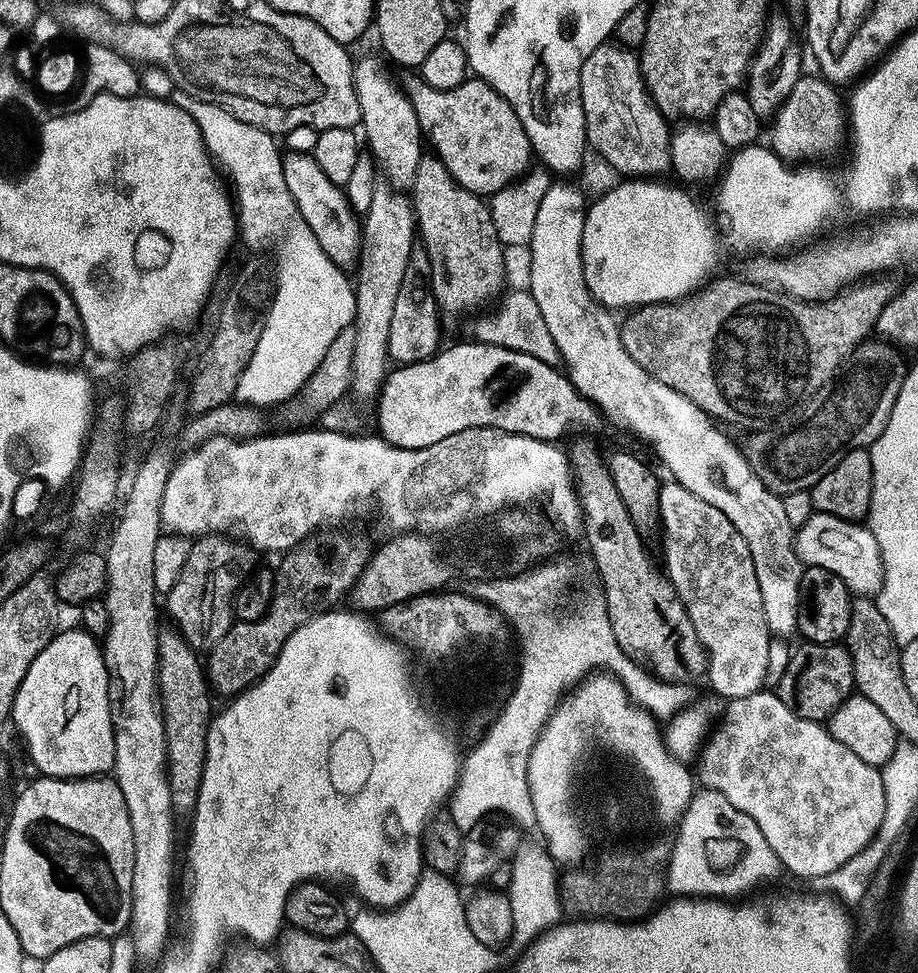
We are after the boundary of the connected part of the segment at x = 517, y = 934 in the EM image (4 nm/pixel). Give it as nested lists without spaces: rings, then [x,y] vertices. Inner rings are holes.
[[[521,841],[519,848],[516,850],[511,859],[512,874],[509,887],[506,889],[506,894],[510,898],[511,906],[511,924],[512,938],[511,945],[516,946],[518,950],[523,950],[529,946],[537,937],[546,929],[552,928],[553,925],[559,923],[563,915],[563,907],[559,899],[559,873],[558,866],[549,854],[547,848],[539,841],[528,842]]]

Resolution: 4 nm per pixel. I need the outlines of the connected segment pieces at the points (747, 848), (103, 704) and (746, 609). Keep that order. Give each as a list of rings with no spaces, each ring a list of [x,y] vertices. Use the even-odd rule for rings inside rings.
[[[709,788],[697,791],[675,832],[676,845],[670,848],[666,884],[677,897],[740,898],[781,875],[780,859],[770,850],[770,842],[762,838],[758,822],[726,802],[721,792]]]
[[[72,628],[69,632],[57,631],[47,646],[38,654],[26,671],[26,676],[18,686],[16,697],[13,700],[10,715],[11,723],[16,723],[24,731],[24,744],[28,747],[28,756],[36,763],[37,773],[57,778],[96,778],[101,774],[111,773],[114,769],[114,730],[112,729],[112,702],[110,699],[110,681],[108,667],[104,661],[104,649],[99,639],[92,637],[88,632],[79,632]]]
[[[668,482],[660,489],[659,527],[664,527],[664,560],[668,563],[666,575],[672,581],[680,601],[694,622],[694,630],[708,653],[706,680],[712,683],[717,697],[725,701],[754,694],[765,687],[766,662],[774,636],[768,631],[766,614],[763,613],[762,595],[754,572],[754,561],[742,535],[731,524],[730,518],[680,484]]]

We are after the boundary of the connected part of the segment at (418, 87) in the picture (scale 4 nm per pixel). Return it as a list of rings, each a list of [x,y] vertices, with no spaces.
[[[413,78],[409,84],[406,84],[406,93],[408,101],[418,114],[418,122],[427,143],[428,140],[432,143],[431,151],[443,162],[446,170],[450,170],[450,174],[461,188],[488,198],[513,181],[519,180],[529,171],[533,163],[531,160],[534,160],[530,138],[518,114],[514,114],[510,102],[506,102],[506,98],[499,96],[485,80],[469,78],[450,90],[438,90],[419,78]]]

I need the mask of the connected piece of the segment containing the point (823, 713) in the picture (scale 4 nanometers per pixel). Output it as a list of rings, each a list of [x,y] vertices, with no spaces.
[[[801,643],[801,648],[791,653],[786,672],[775,685],[774,691],[786,706],[795,708],[799,716],[807,720],[824,722],[845,698],[855,689],[853,660],[847,647],[839,644]]]

